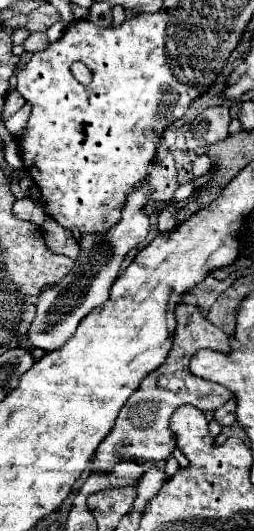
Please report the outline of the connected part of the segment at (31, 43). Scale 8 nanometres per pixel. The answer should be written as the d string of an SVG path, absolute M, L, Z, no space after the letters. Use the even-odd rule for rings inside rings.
M31 32L29 34L29 38L23 42L23 48L25 48L25 52L39 52L39 50L43 50L43 48L47 48L49 46L49 40L47 40L47 34L45 32Z

